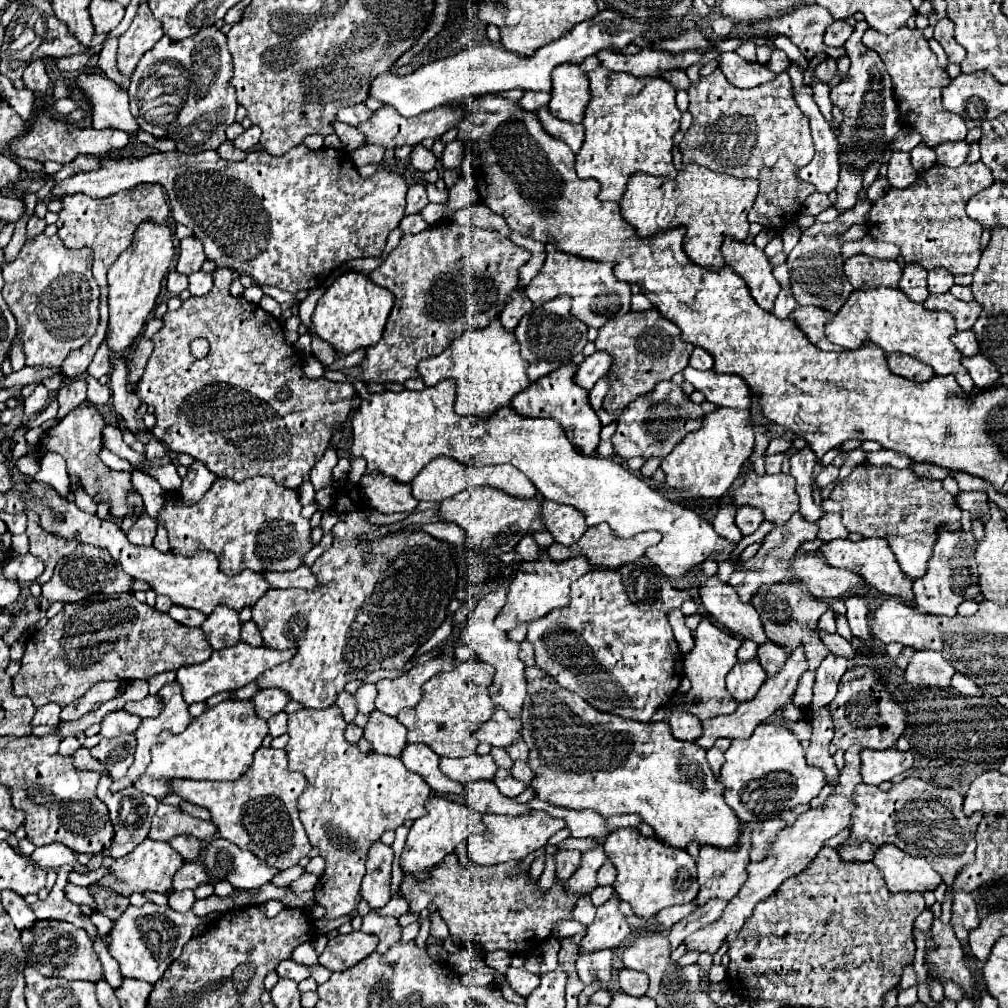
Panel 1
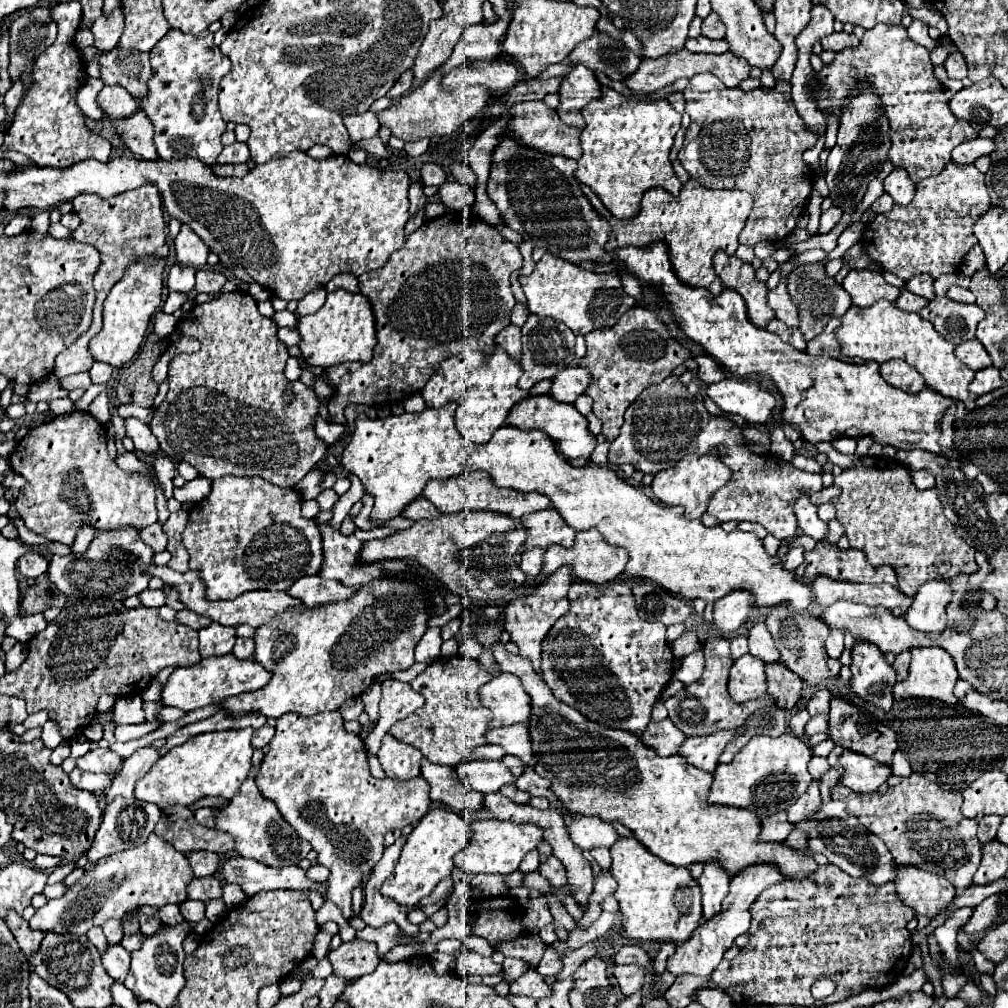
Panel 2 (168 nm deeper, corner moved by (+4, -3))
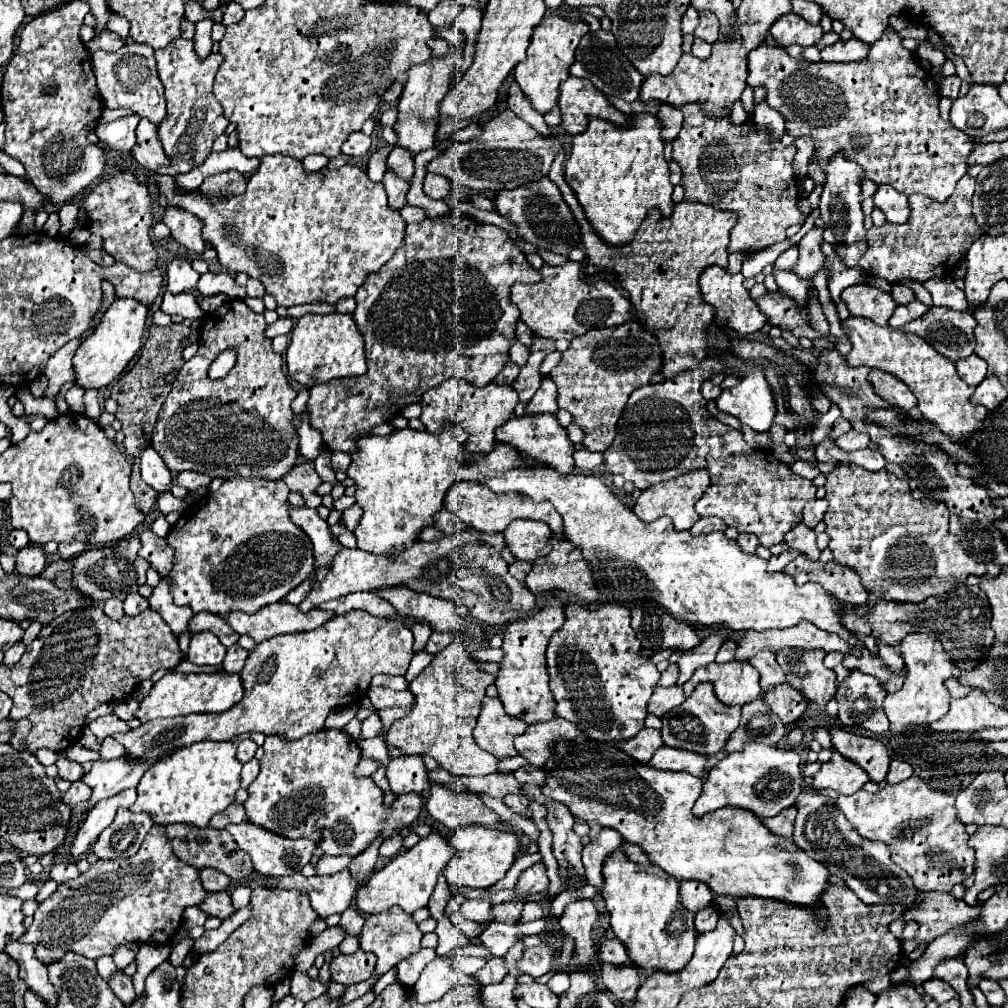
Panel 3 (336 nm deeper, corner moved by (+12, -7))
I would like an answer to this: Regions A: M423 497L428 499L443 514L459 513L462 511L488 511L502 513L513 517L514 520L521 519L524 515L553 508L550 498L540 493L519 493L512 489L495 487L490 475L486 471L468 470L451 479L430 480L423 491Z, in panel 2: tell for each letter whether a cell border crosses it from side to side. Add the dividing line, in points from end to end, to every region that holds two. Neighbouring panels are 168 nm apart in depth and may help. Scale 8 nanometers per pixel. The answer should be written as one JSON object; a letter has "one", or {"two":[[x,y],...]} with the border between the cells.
{"A":"one"}

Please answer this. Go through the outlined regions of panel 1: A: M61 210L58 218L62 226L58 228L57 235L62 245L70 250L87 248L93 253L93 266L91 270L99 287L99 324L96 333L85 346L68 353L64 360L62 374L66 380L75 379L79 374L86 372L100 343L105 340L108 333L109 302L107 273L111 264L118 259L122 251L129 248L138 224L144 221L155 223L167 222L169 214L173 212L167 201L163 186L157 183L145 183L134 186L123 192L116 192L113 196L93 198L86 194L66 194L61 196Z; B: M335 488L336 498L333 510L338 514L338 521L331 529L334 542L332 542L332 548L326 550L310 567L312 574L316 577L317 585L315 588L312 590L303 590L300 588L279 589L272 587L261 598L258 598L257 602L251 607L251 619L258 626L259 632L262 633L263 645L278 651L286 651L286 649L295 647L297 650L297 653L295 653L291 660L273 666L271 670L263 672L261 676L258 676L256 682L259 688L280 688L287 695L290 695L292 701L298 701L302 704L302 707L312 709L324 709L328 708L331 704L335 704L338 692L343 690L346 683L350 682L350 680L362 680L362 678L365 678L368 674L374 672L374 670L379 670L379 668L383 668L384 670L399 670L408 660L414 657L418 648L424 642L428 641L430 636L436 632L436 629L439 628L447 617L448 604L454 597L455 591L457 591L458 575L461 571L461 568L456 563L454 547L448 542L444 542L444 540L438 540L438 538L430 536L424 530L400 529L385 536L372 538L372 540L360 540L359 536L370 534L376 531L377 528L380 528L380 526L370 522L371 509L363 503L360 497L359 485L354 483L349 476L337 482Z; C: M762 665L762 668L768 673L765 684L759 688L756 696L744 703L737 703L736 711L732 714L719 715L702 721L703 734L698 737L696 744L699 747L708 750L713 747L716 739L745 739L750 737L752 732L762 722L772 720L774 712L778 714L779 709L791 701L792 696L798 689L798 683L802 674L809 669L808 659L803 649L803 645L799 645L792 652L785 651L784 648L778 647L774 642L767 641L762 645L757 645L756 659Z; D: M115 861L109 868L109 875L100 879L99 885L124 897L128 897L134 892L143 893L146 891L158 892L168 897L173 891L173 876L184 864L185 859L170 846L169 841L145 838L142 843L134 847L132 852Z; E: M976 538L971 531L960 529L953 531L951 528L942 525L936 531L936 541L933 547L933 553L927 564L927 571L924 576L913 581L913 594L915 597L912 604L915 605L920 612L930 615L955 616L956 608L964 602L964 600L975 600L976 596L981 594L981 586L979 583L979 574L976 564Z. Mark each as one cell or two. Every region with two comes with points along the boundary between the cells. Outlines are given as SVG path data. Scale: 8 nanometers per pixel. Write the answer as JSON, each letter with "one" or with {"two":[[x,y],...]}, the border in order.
{"A":"one","B":"one","C":{"two":[[788,652],[780,669],[769,677]]},"D":"one","E":"one"}

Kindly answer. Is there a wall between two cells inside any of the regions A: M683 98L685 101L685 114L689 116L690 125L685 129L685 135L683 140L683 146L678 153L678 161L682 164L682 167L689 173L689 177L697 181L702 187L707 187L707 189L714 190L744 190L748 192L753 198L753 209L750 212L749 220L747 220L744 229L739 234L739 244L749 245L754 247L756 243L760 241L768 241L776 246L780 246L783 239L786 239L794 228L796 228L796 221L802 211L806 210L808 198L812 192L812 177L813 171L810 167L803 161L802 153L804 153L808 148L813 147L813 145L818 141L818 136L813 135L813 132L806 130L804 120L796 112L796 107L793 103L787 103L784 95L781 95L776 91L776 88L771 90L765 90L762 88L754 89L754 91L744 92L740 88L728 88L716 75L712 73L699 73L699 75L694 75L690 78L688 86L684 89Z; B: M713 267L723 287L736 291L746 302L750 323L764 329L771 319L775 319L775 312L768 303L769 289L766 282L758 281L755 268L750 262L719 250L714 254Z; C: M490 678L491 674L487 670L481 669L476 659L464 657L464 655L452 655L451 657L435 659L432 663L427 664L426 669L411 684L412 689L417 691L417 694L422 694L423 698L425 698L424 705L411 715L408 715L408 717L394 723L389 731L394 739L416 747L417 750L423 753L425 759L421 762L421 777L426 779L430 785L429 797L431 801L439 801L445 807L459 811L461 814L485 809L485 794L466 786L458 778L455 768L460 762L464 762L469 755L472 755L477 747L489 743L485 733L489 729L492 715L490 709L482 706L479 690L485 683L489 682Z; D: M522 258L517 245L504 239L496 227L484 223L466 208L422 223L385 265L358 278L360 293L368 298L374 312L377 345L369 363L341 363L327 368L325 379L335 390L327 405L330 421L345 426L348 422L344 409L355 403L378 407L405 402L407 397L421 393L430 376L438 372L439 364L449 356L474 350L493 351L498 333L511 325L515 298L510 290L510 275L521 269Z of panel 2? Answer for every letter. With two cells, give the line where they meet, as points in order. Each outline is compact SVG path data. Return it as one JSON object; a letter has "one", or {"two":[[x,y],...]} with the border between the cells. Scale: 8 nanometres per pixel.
{"A":"one","B":"one","C":{"two":[[425,758],[440,764],[454,768]]},"D":"one"}

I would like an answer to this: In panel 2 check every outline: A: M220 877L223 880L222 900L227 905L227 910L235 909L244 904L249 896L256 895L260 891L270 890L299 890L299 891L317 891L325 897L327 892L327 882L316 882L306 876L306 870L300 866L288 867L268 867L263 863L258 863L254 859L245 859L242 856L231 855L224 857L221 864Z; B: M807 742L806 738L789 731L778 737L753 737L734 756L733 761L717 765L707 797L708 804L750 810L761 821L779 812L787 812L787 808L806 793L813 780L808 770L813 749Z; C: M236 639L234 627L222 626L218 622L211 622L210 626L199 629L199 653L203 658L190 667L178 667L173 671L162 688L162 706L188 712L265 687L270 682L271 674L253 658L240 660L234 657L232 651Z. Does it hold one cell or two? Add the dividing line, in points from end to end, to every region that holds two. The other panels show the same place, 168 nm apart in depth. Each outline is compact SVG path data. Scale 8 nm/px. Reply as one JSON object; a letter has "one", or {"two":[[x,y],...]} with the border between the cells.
{"A":{"two":[[223,882],[236,883],[248,896]]},"B":"one","C":{"two":[[231,653],[227,652],[203,658]]}}

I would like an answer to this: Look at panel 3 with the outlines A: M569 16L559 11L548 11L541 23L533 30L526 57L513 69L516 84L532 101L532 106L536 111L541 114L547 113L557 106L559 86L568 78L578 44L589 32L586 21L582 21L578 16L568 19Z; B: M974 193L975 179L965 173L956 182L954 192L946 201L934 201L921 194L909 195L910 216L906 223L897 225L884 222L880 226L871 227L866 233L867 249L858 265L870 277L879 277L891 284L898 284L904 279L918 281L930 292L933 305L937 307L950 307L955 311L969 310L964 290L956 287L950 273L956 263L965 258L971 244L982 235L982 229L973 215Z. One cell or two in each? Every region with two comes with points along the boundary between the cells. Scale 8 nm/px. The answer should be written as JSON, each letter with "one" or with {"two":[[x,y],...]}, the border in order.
{"A":"one","B":{"two":[[950,274],[933,276],[923,284]]}}

